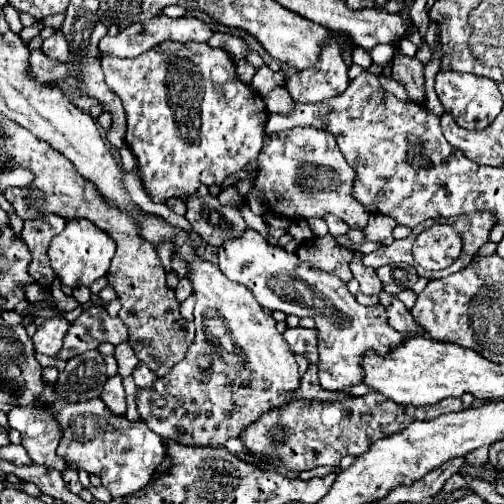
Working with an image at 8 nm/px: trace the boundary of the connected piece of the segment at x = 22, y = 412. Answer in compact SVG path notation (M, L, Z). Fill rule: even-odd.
M12 408L12 412L8 414L8 424L20 430L22 446L34 464L42 464L58 472L66 470L66 464L56 456L56 446L62 434L58 422L54 420L52 408Z

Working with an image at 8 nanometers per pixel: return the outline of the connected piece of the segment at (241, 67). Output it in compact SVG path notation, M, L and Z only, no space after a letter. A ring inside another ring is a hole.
M238 60L238 62L236 62L236 68L238 68L238 78L242 78L244 82L248 82L248 84L250 84L250 80L252 80L252 76L254 76L256 68L254 68L254 66L250 66L246 60Z

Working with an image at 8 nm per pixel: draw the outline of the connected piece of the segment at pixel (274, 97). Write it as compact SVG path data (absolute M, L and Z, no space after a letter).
M278 86L266 94L264 102L272 114L290 114L296 108L294 100L290 100L290 92L286 92L284 86Z

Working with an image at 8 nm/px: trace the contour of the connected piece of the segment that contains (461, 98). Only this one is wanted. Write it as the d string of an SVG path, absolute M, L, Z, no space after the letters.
M438 72L436 92L446 112L452 112L454 120L468 130L484 130L502 110L502 96L496 84L484 76L460 74L460 72Z

